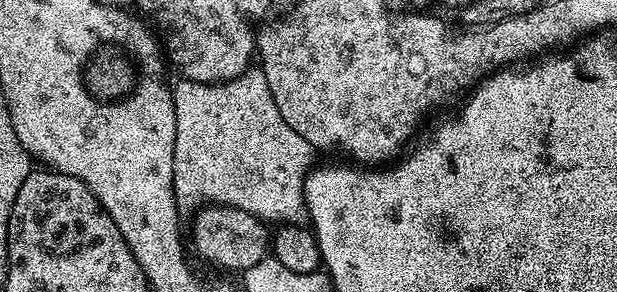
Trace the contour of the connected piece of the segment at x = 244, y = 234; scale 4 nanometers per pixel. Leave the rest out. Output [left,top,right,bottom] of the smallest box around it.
[191,204,269,271]

